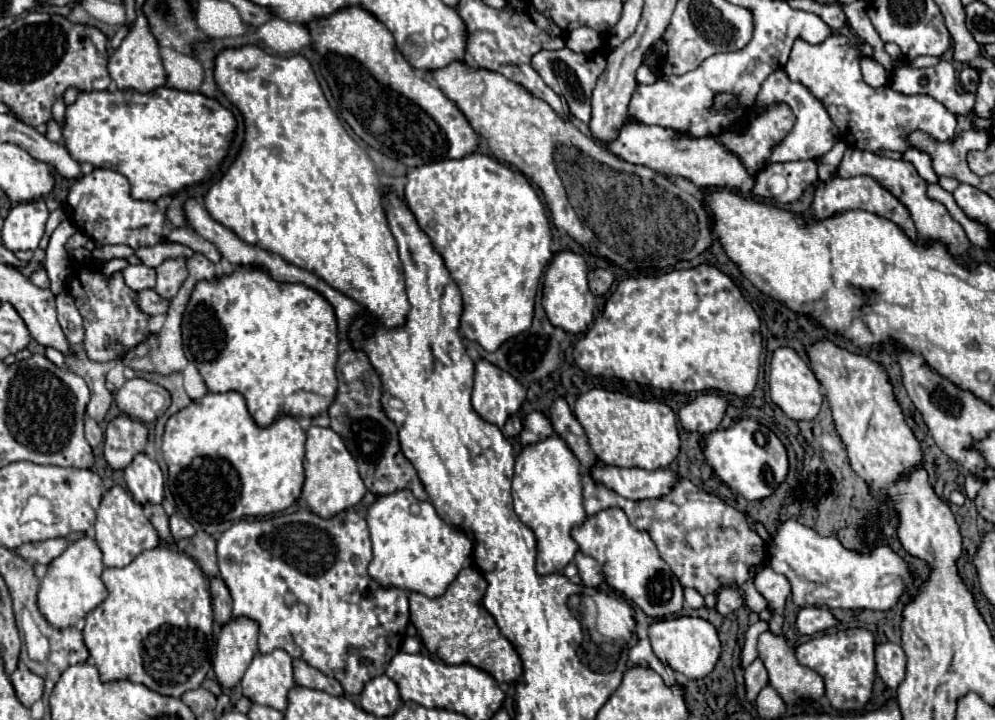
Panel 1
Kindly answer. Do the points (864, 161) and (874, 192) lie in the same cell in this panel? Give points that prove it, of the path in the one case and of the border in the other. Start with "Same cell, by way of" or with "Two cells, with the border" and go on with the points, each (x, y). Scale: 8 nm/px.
Two cells, with the border (837, 176), (850, 178), (867, 175), (876, 179), (878, 183), (886, 187), (894, 197), (897, 197), (908, 208), (914, 220), (919, 238)

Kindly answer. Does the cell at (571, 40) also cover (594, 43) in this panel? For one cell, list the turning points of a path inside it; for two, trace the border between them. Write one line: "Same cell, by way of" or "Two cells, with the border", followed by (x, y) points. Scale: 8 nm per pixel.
Same cell, by way of (581, 42)

